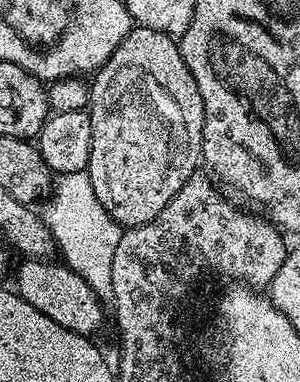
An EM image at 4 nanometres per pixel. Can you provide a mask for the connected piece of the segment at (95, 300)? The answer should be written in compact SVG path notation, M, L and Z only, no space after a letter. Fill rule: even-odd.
M25 258L22 266L17 270L16 293L20 294L31 308L43 312L43 316L51 316L55 324L63 324L76 334L86 336L96 335L96 330L105 322L107 310L103 307L102 299L72 268L66 266L61 260L46 260L43 258Z

